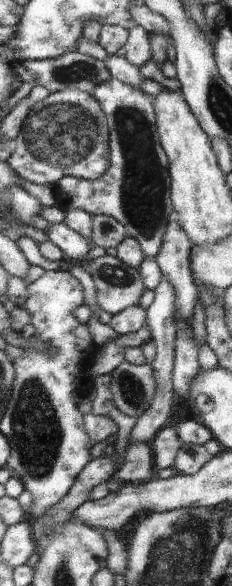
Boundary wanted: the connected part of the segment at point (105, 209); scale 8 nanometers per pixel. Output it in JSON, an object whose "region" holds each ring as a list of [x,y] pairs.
{"region":[[[110,76],[108,80],[100,82],[92,90],[91,95],[98,100],[108,124],[108,146],[110,148],[110,166],[104,172],[102,178],[89,181],[73,176],[64,176],[54,185],[55,206],[60,206],[64,211],[75,208],[84,210],[89,215],[106,215],[120,221],[125,226],[126,234],[132,237],[138,244],[145,257],[155,258],[162,244],[164,230],[171,217],[174,216],[174,208],[171,200],[171,174],[169,173],[169,161],[165,150],[162,148],[157,129],[157,120],[153,107],[153,97],[142,90],[136,90],[128,86],[126,82],[120,82],[118,78]]]}

